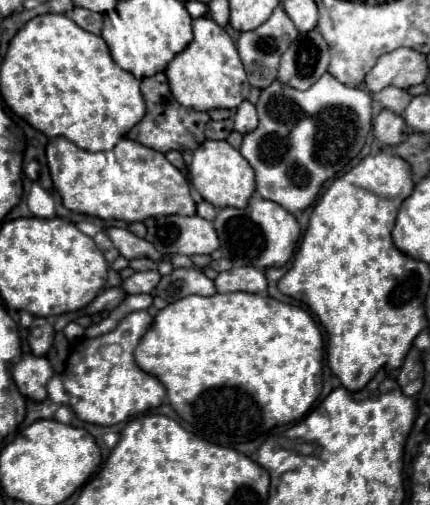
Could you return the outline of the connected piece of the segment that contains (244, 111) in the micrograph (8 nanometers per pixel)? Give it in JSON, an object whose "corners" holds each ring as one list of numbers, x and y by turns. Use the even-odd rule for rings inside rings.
{"corners":[[242,101,234,115,234,129,242,135,248,135,248,131,254,131,256,127,258,127,256,107,250,101]]}

